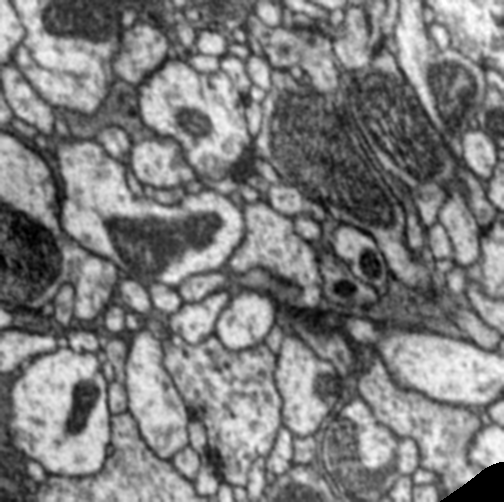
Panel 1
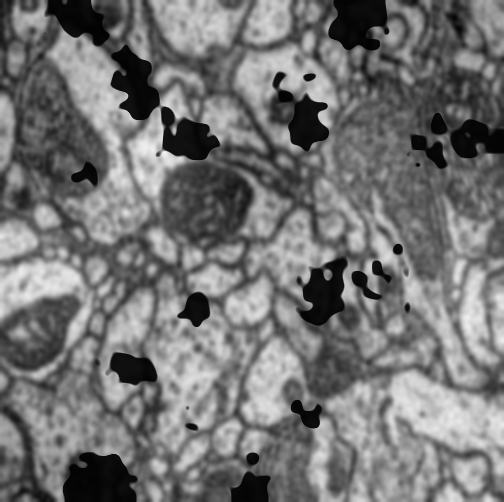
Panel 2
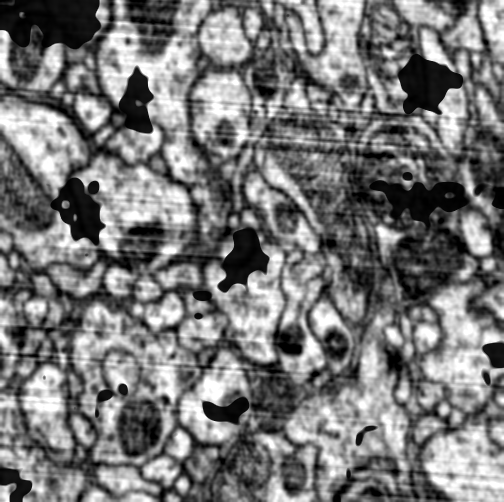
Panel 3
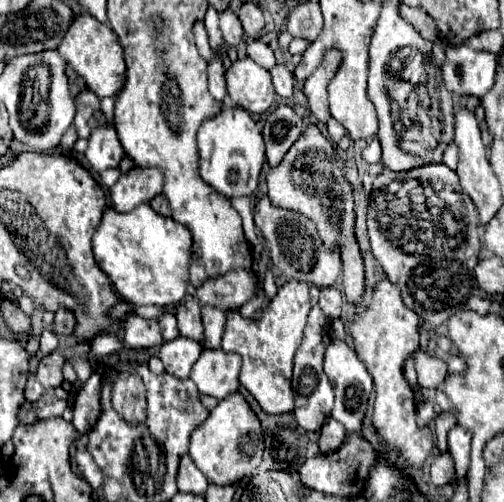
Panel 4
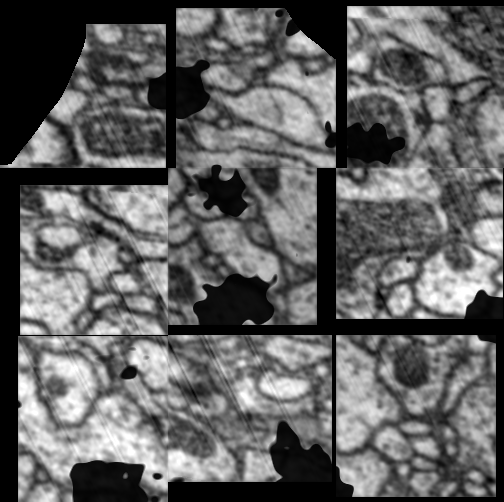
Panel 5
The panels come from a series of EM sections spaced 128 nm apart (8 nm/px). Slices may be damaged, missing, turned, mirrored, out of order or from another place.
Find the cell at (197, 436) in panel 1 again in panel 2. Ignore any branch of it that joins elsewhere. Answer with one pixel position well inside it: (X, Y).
(151, 390)

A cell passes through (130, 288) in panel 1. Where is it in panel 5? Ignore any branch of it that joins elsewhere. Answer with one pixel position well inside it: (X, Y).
(178, 225)

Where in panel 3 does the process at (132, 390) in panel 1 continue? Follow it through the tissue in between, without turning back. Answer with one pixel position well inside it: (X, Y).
(43, 398)

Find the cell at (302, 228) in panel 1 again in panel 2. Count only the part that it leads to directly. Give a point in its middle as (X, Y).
(331, 228)

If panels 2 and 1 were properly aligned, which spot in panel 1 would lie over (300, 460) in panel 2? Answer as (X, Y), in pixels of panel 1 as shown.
(352, 446)

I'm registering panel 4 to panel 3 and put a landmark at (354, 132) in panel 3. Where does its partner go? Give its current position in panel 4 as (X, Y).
(369, 171)

